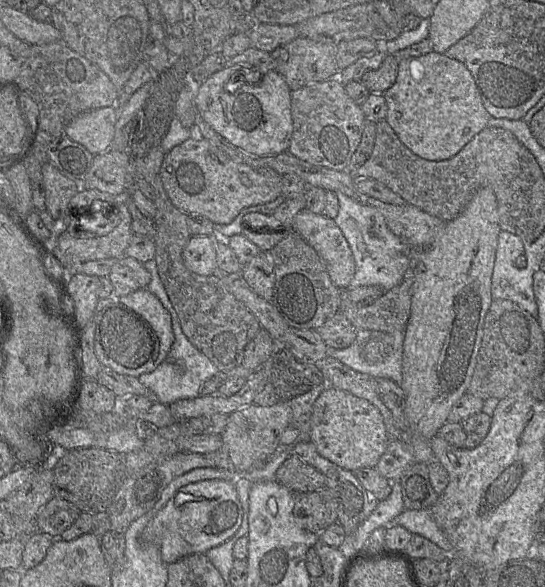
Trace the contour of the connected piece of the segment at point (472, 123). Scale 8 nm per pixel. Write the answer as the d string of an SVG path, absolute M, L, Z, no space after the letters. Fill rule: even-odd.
M435 51L400 59L395 83L383 96L387 105L386 122L408 149L429 161L441 161L456 155L476 134L488 126L492 117L485 109L475 80L465 64Z

